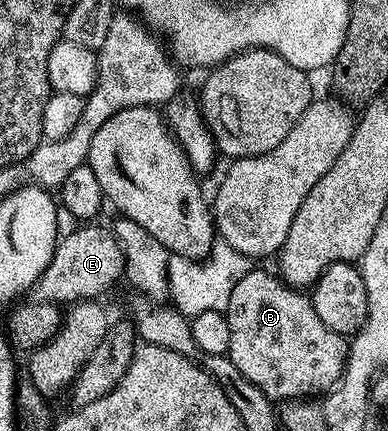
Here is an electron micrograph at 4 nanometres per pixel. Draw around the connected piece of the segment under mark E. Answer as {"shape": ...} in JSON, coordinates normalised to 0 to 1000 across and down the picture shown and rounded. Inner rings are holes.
{"shape":[[[204,522],[188,541],[160,548],[142,568],[142,585],[106,643],[90,654],[85,684],[98,701],[142,703],[149,708],[183,708],[196,698],[245,698],[265,684],[320,636],[317,580],[302,568],[294,543],[255,522]]]}

